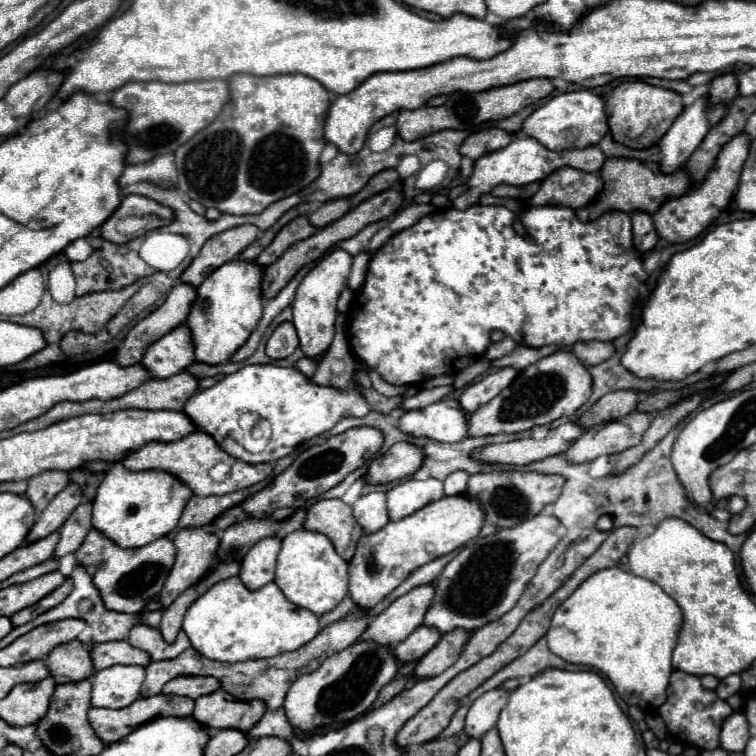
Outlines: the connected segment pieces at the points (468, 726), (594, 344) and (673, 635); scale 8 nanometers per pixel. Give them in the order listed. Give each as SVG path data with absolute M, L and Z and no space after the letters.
M503 687L483 693L469 709L465 719L465 733L469 737L481 737L495 727L501 709L507 705L509 691Z
M589 341L589 343L577 343L571 347L571 353L587 367L599 365L601 361L609 359L613 355L613 345L611 343L601 343L601 341Z
M609 567L593 573L583 581L575 593L559 605L551 619L551 627L545 635L549 649L573 665L591 667L603 673L627 705L637 705L641 709L657 709L667 699L667 685L671 667L671 653L677 645L677 633L681 627L679 605L653 581L637 577L621 567Z

